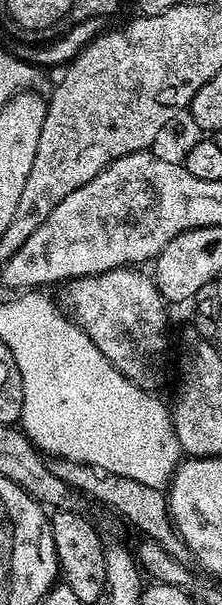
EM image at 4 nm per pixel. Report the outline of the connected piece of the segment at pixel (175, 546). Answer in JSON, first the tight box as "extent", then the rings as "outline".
{"extent":[45,455,194,565],"outline":[[[50,455],[46,458],[45,464],[47,469],[51,469],[51,473],[55,473],[55,477],[59,477],[59,481],[63,481],[72,487],[73,490],[81,492],[82,495],[90,500],[98,499],[105,507],[110,507],[123,518],[129,519],[129,523],[137,531],[142,531],[142,536],[145,539],[154,539],[163,550],[171,553],[171,557],[175,557],[175,561],[189,565],[194,562],[194,557],[187,549],[187,545],[183,541],[183,537],[177,531],[176,525],[173,523],[173,518],[169,515],[169,501],[166,492],[162,489],[151,489],[151,485],[143,485],[139,481],[131,481],[131,477],[119,477],[119,473],[111,473],[107,469],[99,469],[92,467],[86,463],[79,461],[71,461],[70,459],[60,459],[57,455]]]}

